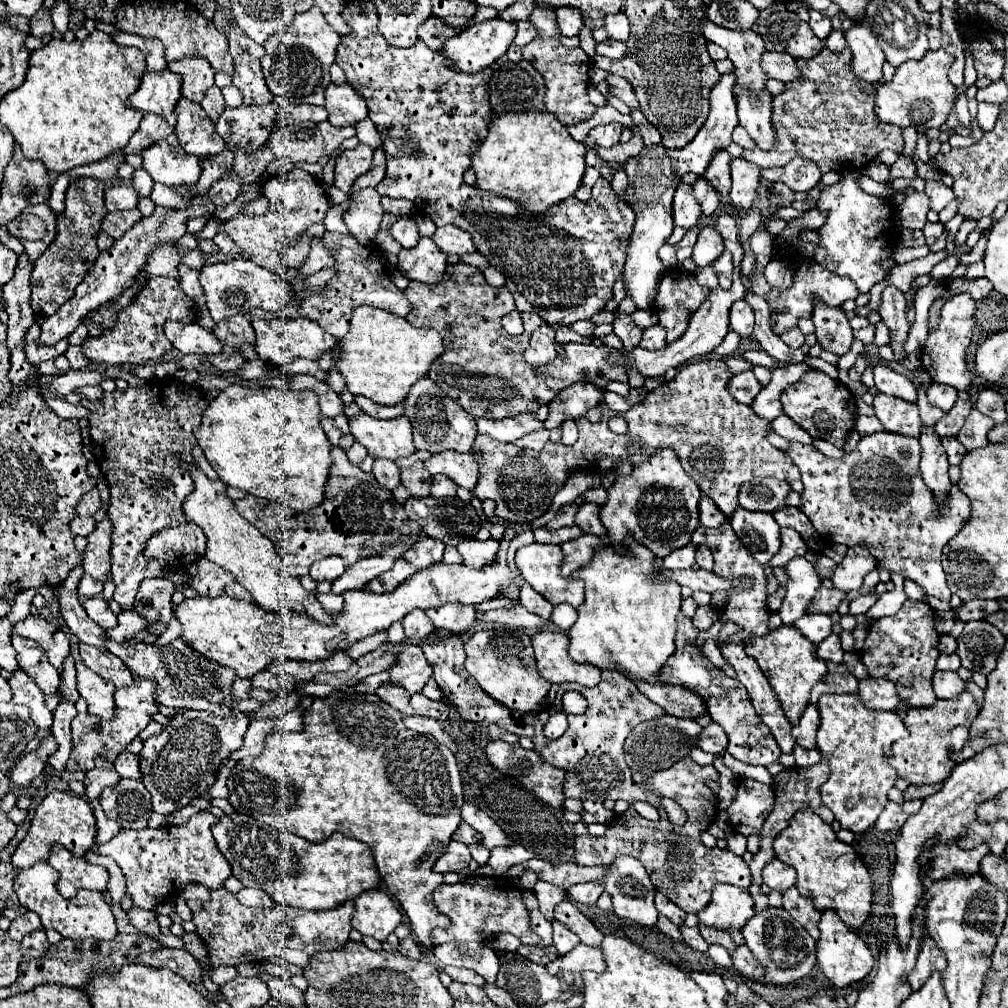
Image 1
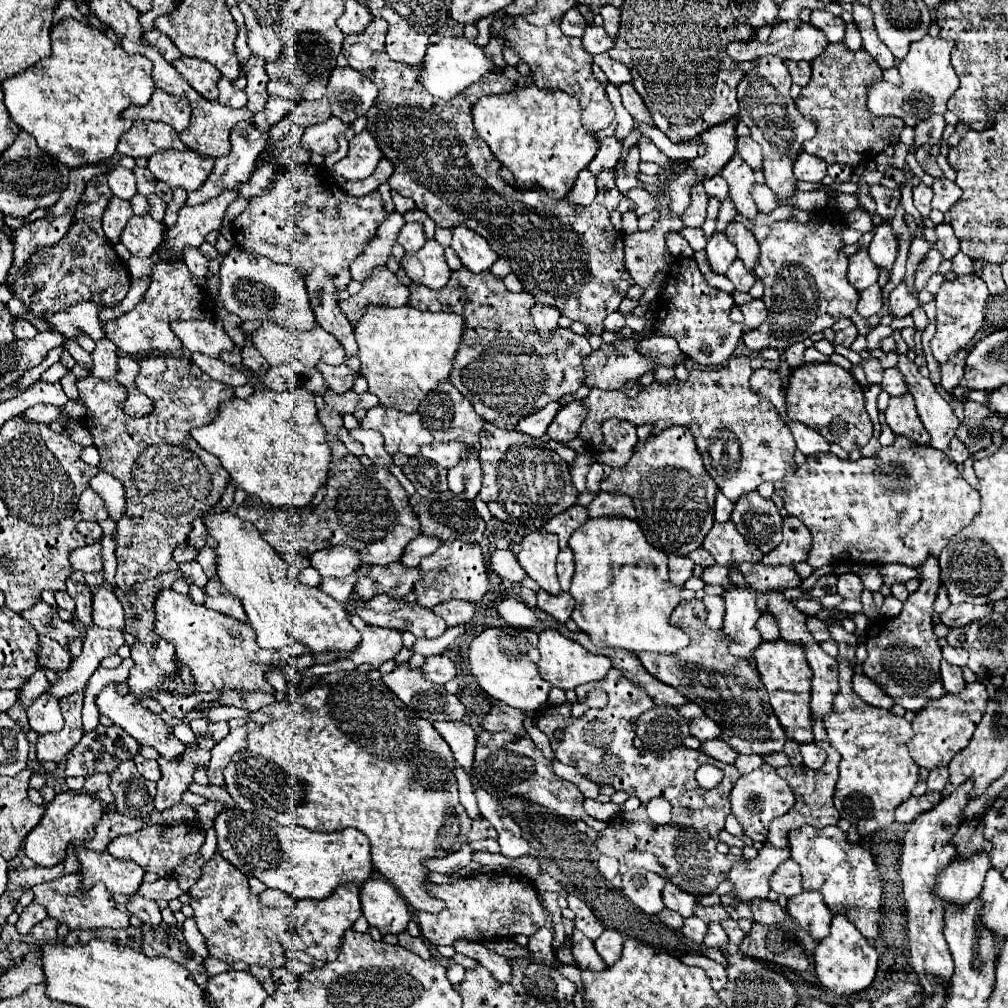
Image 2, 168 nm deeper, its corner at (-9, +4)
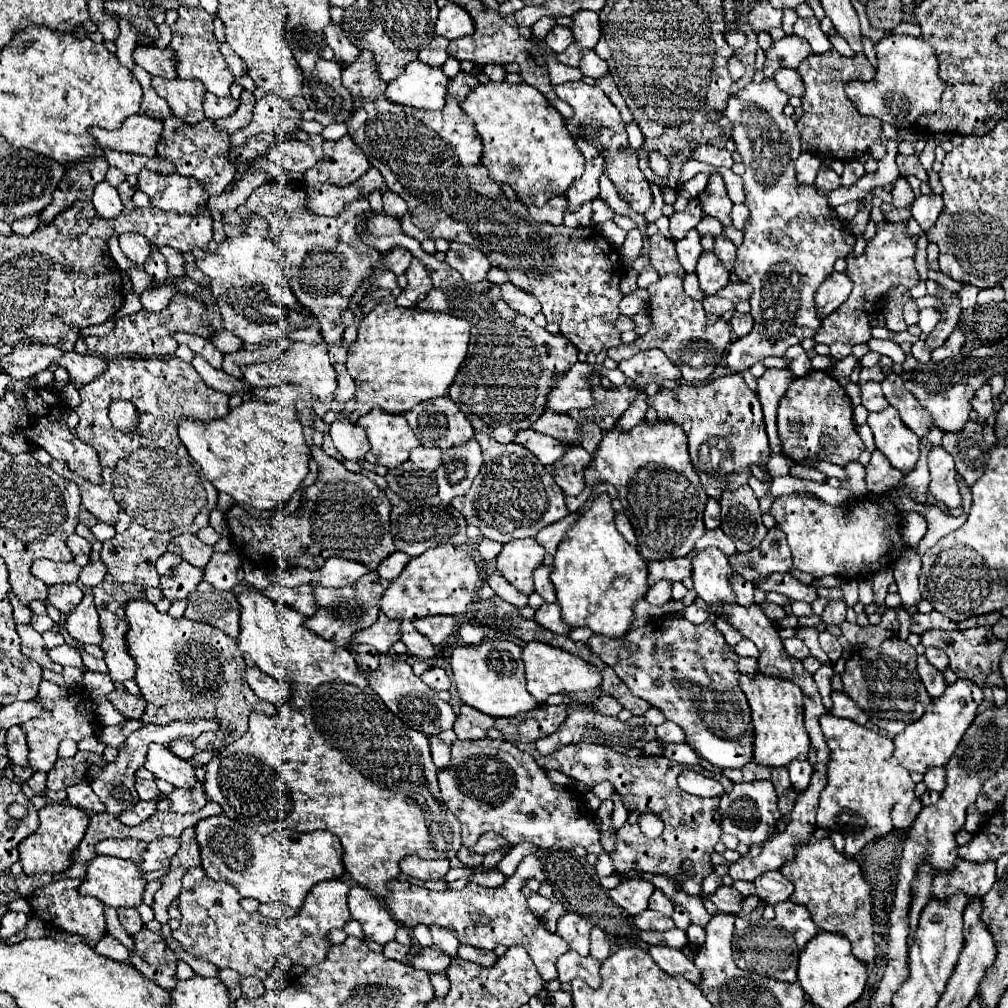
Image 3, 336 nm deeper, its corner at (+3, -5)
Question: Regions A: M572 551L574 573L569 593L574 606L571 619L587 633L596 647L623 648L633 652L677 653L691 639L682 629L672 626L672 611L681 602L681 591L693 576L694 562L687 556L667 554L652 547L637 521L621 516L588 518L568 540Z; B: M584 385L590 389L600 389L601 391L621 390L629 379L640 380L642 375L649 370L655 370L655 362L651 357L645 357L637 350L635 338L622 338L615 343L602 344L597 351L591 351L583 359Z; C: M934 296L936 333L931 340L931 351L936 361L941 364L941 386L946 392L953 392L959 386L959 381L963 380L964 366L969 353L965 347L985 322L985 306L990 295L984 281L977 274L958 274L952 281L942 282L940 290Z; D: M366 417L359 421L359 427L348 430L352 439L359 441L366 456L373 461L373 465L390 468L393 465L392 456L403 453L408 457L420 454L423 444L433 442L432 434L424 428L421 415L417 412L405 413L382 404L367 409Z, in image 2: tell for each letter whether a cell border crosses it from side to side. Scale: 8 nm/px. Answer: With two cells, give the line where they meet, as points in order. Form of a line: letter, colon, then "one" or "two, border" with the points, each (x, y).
A: two, border (669, 554), (667, 558), (668, 578), (674, 585), (682, 586)
B: one
C: two, border (965, 348), (961, 348), (954, 356), (941, 364)
D: two, border (359, 427), (377, 430), (383, 439), (384, 449), (391, 456)

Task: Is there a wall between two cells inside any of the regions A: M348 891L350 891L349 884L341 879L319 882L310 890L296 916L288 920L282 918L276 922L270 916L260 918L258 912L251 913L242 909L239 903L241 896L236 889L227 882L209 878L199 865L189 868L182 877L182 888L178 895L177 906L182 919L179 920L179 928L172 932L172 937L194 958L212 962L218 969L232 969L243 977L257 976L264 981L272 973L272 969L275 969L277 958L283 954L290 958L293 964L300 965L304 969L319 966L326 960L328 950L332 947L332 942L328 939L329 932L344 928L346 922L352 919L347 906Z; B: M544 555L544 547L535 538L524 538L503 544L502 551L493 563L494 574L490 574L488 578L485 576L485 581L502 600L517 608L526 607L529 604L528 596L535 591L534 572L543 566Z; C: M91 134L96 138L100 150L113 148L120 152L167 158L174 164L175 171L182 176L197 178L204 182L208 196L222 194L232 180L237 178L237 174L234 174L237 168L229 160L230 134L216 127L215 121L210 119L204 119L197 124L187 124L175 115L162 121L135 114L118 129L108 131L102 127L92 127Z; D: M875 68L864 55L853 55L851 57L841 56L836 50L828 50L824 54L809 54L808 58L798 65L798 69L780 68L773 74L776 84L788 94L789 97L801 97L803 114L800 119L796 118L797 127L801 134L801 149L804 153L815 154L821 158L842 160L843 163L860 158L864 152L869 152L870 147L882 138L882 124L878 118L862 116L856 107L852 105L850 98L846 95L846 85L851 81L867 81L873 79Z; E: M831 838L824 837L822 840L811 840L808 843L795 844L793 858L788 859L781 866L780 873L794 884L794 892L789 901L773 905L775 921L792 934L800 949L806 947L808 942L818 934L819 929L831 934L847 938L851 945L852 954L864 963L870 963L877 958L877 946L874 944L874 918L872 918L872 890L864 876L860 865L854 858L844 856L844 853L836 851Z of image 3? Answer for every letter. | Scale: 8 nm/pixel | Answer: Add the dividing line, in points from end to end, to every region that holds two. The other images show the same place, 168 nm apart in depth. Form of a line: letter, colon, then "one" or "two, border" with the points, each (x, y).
A: one
B: two, border (494, 569), (498, 570), (518, 590), (528, 595)
C: two, border (163, 121), (162, 139), (156, 149), (157, 154)
D: two, border (797, 69), (796, 71), (804, 87), (804, 92), (800, 96)
E: two, border (788, 901), (803, 905), (808, 910), (811, 920), (818, 929)

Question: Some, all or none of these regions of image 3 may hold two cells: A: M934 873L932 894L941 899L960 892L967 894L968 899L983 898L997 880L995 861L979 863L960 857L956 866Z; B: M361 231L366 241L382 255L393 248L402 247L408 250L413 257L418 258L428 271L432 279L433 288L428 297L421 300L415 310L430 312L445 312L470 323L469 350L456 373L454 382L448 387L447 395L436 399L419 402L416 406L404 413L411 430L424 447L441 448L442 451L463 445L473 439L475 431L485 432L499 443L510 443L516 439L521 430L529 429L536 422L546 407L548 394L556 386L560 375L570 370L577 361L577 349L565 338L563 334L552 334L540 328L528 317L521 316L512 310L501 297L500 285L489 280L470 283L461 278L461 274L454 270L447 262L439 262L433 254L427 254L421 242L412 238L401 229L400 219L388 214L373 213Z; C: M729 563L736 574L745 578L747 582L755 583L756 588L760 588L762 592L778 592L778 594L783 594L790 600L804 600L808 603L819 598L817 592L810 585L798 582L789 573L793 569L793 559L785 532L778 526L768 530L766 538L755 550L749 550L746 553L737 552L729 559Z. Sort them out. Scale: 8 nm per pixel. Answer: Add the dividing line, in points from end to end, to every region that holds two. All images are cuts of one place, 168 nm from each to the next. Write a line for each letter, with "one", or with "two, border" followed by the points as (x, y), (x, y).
A: one
B: two, border (447, 394), (461, 412), (475, 430)
C: two, border (788, 573), (773, 571), (754, 582)

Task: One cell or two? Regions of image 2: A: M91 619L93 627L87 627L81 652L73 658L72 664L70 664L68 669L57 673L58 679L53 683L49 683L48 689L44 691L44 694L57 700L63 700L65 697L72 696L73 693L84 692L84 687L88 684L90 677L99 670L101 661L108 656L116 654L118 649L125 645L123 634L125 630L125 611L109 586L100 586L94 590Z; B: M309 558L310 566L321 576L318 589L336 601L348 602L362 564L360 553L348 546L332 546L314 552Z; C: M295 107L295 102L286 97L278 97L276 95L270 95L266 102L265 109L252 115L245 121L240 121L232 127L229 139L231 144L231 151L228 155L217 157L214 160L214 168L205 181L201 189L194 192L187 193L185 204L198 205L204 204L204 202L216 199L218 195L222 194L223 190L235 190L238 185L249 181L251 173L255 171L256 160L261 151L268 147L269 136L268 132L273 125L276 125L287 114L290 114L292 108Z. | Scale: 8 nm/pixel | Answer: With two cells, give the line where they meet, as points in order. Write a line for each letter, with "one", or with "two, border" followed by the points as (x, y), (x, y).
A: two, border (93, 626), (117, 628), (123, 631)
B: two, border (357, 571), (345, 576), (324, 576), (321, 578)
C: one

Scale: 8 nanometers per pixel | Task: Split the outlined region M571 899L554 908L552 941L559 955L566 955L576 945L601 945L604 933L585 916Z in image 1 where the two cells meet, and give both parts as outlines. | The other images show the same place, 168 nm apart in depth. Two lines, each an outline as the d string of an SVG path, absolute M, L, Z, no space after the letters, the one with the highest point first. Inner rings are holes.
M571 899L564 900L554 908L554 919L575 933L580 939L580 944L597 947L601 945L604 933L585 916Z
M553 918L552 928L553 945L559 955L566 955L566 953L573 950L576 945L580 944L579 937L577 937L575 933L572 933L566 925L563 925L561 921Z

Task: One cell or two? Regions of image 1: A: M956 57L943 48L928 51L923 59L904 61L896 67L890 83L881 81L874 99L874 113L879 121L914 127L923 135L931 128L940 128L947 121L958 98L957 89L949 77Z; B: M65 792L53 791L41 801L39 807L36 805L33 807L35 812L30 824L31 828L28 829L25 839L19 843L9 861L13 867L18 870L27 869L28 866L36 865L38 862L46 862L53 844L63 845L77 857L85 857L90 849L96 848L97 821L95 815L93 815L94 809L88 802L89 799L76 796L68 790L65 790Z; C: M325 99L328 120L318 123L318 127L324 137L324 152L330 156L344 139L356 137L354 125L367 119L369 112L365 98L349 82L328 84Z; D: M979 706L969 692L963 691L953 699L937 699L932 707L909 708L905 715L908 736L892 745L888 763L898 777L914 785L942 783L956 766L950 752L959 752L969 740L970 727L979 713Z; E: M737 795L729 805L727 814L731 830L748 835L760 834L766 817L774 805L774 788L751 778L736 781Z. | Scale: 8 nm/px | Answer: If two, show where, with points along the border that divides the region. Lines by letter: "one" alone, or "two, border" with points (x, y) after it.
A: one
B: one
C: two, border (328, 119), (337, 126), (353, 126)
D: one
E: one

